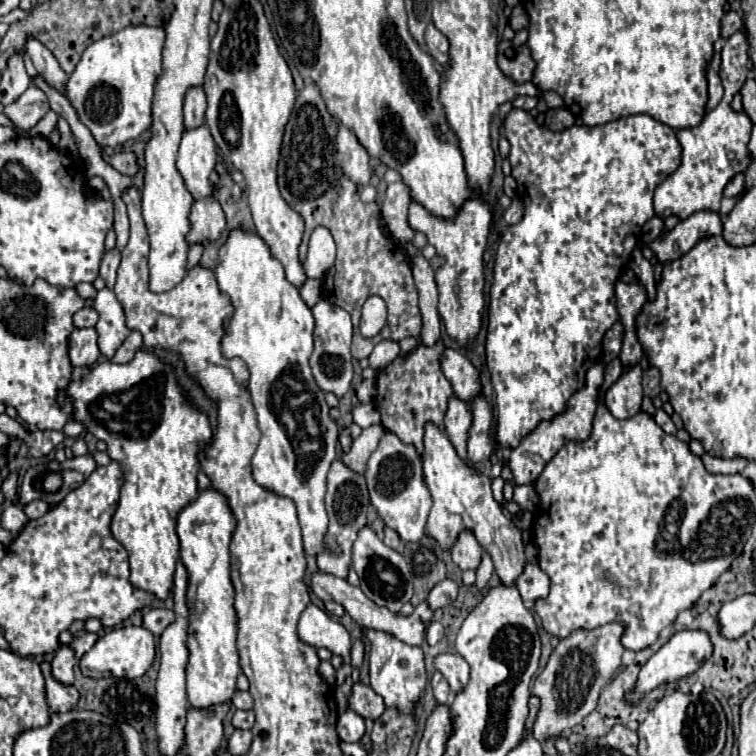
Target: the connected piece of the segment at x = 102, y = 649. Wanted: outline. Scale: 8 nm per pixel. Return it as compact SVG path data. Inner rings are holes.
M121 627L107 631L81 659L79 667L85 677L101 679L101 677L125 677L137 679L141 677L153 663L155 657L155 637L145 627Z

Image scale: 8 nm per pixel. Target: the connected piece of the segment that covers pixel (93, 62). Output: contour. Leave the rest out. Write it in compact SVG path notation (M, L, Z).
M129 25L113 35L107 35L105 39L99 39L91 43L71 77L65 85L65 95L69 103L75 107L77 117L85 127L91 131L93 139L99 143L99 147L115 147L129 139L137 139L143 131L151 127L151 101L153 101L153 89L157 83L157 77L163 71L161 65L161 51L165 43L165 29L163 27L149 27L149 25Z

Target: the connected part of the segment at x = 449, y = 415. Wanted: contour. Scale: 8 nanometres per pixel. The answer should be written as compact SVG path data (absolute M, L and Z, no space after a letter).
M451 397L447 413L445 413L445 431L463 461L467 461L469 427L471 427L471 413L467 403L457 397Z

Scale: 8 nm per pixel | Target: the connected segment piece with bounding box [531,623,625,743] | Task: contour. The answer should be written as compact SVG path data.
M609 623L593 631L577 629L569 637L559 641L559 645L553 649L549 657L547 667L537 675L531 689L531 695L541 699L533 723L533 737L537 741L543 743L547 739L557 739L569 733L595 709L601 689L621 667L621 657L625 651L619 641L621 633L621 623Z

